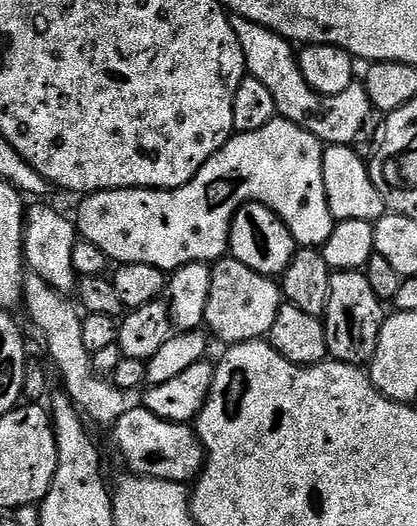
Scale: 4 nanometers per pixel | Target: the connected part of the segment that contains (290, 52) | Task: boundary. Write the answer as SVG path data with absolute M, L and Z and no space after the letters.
M230 16L232 30L236 30L236 38L240 42L240 50L244 50L246 71L272 93L276 102L276 110L281 119L292 122L308 134L312 134L323 145L332 144L353 145L361 134L363 126L371 119L372 109L366 93L366 85L355 82L344 90L344 94L322 96L308 82L304 82L304 74L298 65L296 48L291 41L276 35L272 30L260 26L243 16Z

